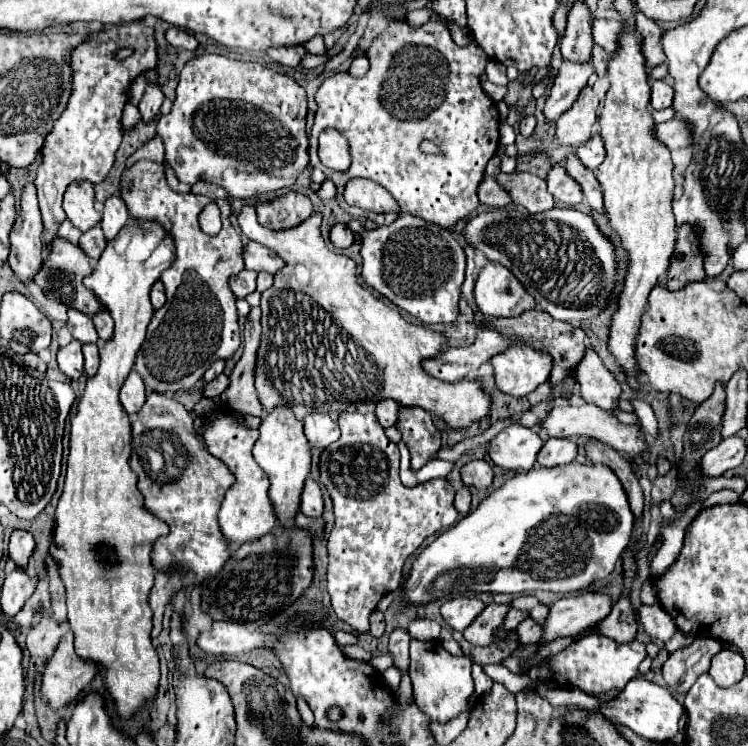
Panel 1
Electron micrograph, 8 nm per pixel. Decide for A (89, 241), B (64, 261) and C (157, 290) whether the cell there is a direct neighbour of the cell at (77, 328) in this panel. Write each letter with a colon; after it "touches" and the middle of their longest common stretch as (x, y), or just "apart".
A: apart
B: touches (80, 311)
C: apart

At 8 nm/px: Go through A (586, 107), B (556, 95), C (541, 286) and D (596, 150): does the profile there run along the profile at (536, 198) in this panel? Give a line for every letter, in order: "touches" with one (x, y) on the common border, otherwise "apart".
A: apart
B: apart
C: touches (533, 212)
D: apart

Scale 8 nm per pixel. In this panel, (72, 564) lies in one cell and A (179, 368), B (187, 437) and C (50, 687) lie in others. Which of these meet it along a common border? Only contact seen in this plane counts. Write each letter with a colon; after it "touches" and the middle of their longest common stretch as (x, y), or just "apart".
A: touches (158, 224)
B: touches (143, 500)
C: touches (76, 651)

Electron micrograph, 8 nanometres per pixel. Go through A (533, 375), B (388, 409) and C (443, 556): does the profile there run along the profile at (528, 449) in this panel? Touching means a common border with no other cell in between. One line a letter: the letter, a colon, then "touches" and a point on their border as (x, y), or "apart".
A: apart
B: apart
C: touches (524, 470)

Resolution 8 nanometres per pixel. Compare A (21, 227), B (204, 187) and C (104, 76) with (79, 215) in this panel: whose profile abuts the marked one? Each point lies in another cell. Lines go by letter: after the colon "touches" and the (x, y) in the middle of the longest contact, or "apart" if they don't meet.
A: apart
B: apart
C: touches (65, 192)

